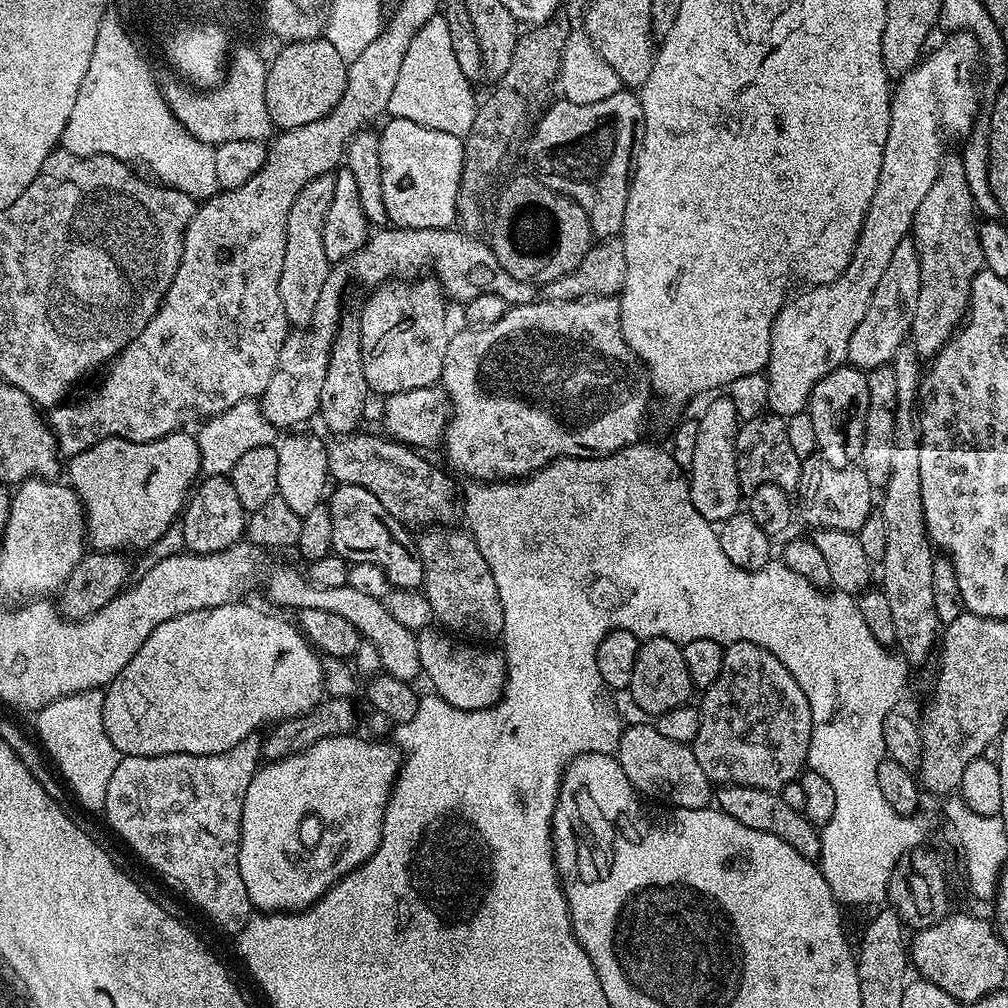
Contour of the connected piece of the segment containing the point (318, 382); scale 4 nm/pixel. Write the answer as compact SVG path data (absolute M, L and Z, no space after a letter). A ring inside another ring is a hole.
M395 226L376 230L369 235L368 240L357 252L350 254L344 260L331 265L326 282L322 286L322 294L318 294L318 303L314 306L314 314L308 324L296 326L289 331L288 337L282 342L282 350L278 354L278 362L274 374L270 378L270 386L266 386L264 393L258 398L261 413L273 424L277 430L296 430L307 422L311 416L315 417L320 410L320 399L322 398L322 381L326 378L326 366L330 362L330 350L336 337L336 328L340 325L342 309L340 303L344 300L344 287L348 279L357 280L360 284L367 286L379 286L393 278L404 278L415 268L423 264L432 264L431 275L440 281L444 289L445 297L449 301L460 300L467 302L478 298L478 294L498 294L509 306L518 304L534 304L538 299L537 285L530 282L522 282L522 278L514 278L507 270L502 270L502 262L494 258L494 250L491 243L484 244L472 234L451 228L397 228Z

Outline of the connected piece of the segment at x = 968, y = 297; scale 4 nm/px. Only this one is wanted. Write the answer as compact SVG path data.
M948 154L940 161L938 178L934 186L922 198L918 214L912 219L910 236L915 241L921 262L921 289L918 290L917 309L910 331L910 343L916 347L921 358L931 358L944 348L945 342L959 329L968 315L968 305L972 302L972 280L985 267L983 250L979 240L978 211L967 185L966 170L959 155Z

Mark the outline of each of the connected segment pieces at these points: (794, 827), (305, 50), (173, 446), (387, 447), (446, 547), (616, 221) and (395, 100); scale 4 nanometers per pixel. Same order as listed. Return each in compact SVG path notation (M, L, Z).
M730 784L715 789L714 804L728 815L730 820L742 822L742 826L750 830L758 830L761 834L782 838L784 844L794 846L794 850L798 850L798 854L802 854L805 860L812 862L819 857L820 832L817 825L811 824L804 817L804 813L794 810L791 806L786 806L780 792L767 792L758 790L754 786Z
M325 38L294 40L281 48L284 49L270 60L268 75L262 80L262 105L280 130L318 122L318 118L338 106L342 90L346 90L349 63Z
M188 430L141 444L111 436L71 457L67 472L67 483L84 507L87 543L97 552L128 554L131 548L148 550L183 513L201 475L199 446Z
M357 430L351 434L336 434L327 441L328 449L328 475L336 484L353 484L362 486L362 490L370 490L382 506L396 520L401 520L406 526L420 524L428 526L433 522L444 522L452 511L458 508L458 488L452 485L452 480L446 473L435 468L428 460L423 460L421 453L406 444L399 444L387 435L371 436L365 430Z
M428 526L423 529L421 536L415 537L416 551L420 554L420 561L424 567L424 583L422 591L430 602L435 623L441 629L455 634L460 638L467 638L472 642L492 642L504 631L504 615L502 614L502 598L498 598L498 586L494 586L494 574L490 574L490 566L486 566L486 558L482 558L482 550L472 541L467 531L459 532L448 526Z
M622 90L618 94L610 94L610 98L602 102L590 102L590 106L578 106L563 98L557 101L557 104L552 104L545 110L544 117L537 122L536 129L528 140L528 160L533 168L531 171L537 180L556 192L566 194L574 202L578 202L582 210L586 210L593 237L619 237L624 231L626 198L632 185L634 149L644 126L640 97L633 93L631 96L628 90Z
M438 14L414 34L410 50L406 50L406 58L402 58L402 70L398 70L398 83L394 94L390 94L387 115L464 138L474 123L478 107L478 97L472 88L462 70L458 70L458 58L454 58L450 46L450 30L443 15Z

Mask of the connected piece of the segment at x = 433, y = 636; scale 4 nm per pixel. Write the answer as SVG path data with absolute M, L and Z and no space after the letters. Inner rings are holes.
M436 626L420 629L416 633L418 642L418 662L421 673L432 683L431 691L441 696L450 706L458 710L482 710L497 704L504 692L504 680L508 669L499 651L491 652L491 647L477 646L465 642Z

